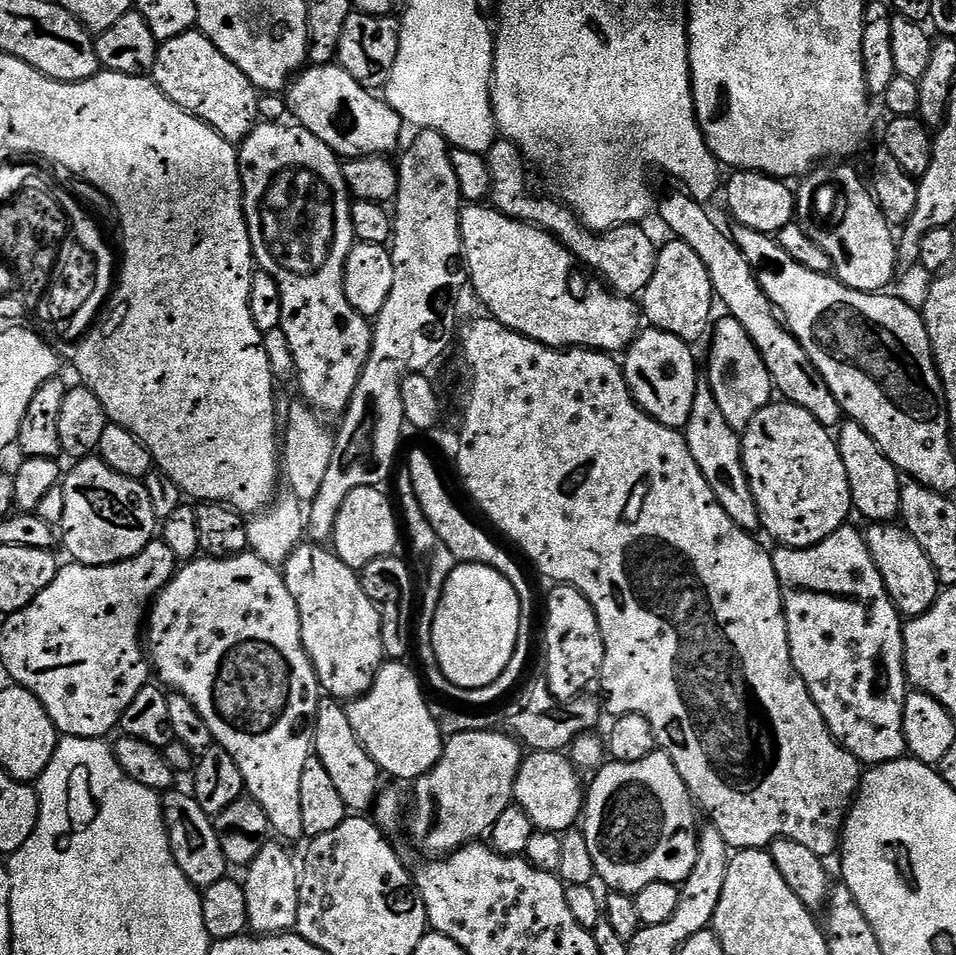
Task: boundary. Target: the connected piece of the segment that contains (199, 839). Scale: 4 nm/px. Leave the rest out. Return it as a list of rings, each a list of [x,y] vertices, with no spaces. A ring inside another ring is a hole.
[[[176,791],[163,793],[164,824],[168,828],[172,853],[182,874],[186,874],[186,878],[197,890],[203,890],[214,886],[214,882],[225,879],[229,875],[230,865],[222,854],[213,817],[206,815],[202,806],[198,806],[195,796],[187,791]]]

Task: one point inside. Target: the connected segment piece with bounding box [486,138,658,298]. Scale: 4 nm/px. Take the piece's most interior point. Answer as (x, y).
(626, 257)

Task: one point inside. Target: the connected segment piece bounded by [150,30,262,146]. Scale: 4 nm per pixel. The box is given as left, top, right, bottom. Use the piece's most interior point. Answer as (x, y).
(192, 72)

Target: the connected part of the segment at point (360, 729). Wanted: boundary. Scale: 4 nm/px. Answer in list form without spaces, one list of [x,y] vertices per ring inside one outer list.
[[[388,662],[381,667],[370,691],[351,701],[346,711],[354,734],[374,758],[381,773],[397,776],[400,780],[427,777],[432,767],[440,761],[445,741],[440,740],[440,728],[424,701],[420,689],[421,677],[411,672],[404,662]]]

